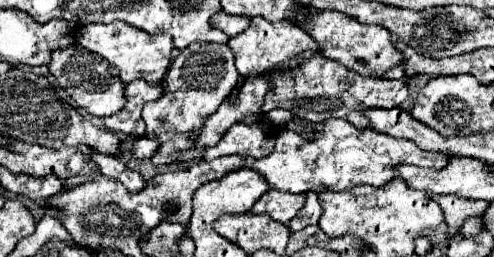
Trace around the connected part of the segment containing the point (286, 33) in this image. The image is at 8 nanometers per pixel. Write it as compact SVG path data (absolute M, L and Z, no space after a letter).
M253 18L251 20L251 26L229 38L227 46L231 48L233 56L235 56L235 66L237 66L237 72L243 76L243 78L249 78L249 76L259 76L263 72L269 72L273 70L275 66L283 64L285 60L293 58L293 56L299 56L301 52L307 52L307 50L319 50L319 44L307 36L299 26L291 24L289 20L279 20L279 22L267 22L265 18Z

